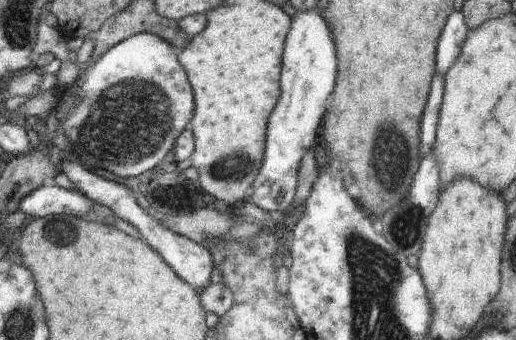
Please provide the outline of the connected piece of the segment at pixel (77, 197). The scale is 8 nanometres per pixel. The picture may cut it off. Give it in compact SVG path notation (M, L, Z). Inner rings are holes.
M56 185L39 187L19 203L19 211L30 220L55 214L84 218L93 209L93 202L81 193L68 191Z

